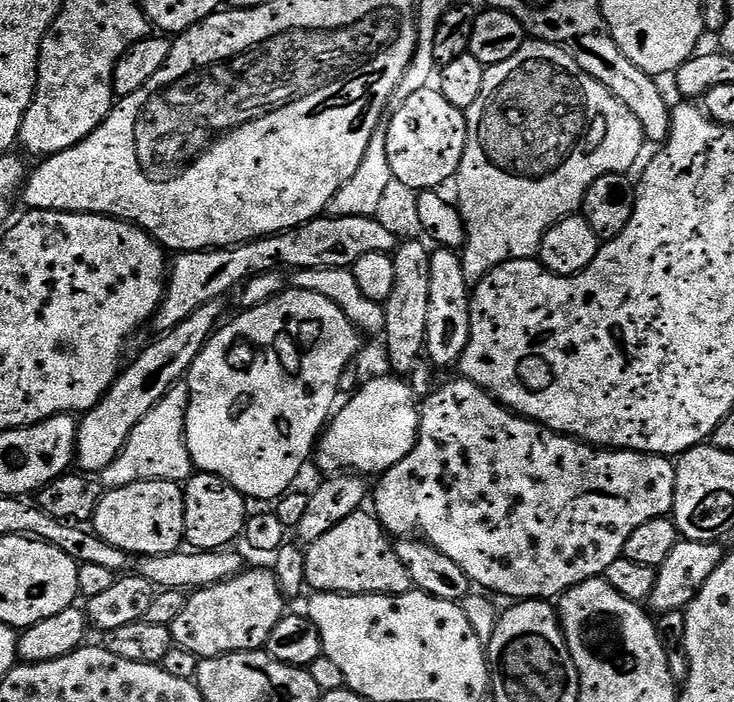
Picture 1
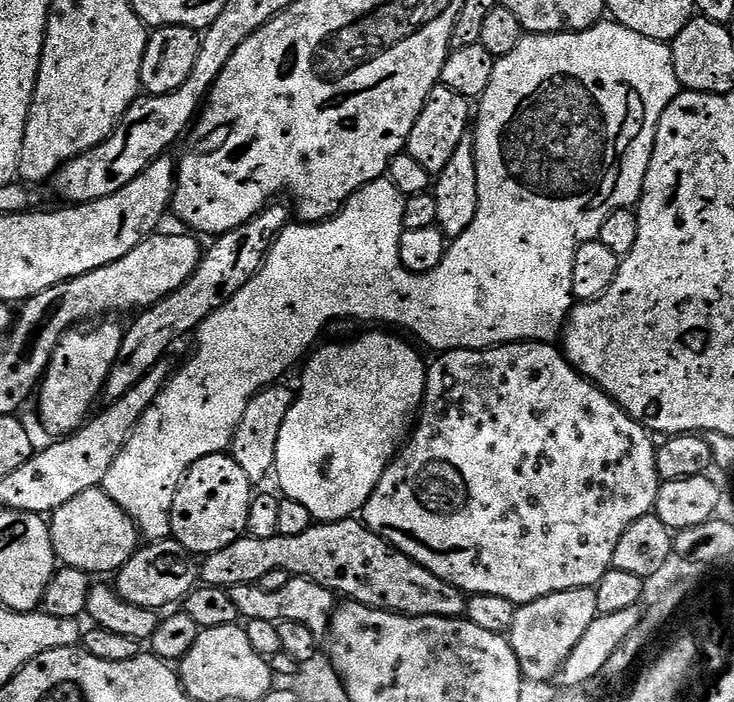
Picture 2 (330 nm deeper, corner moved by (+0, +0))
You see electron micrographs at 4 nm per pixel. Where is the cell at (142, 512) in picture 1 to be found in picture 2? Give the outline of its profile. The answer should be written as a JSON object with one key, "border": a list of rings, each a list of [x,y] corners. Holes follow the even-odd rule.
{"border":[[[103,487],[91,488],[78,494],[78,498],[70,498],[66,506],[51,513],[48,528],[57,561],[65,568],[77,568],[89,574],[119,572],[142,544],[134,521],[114,498],[104,493]]]}

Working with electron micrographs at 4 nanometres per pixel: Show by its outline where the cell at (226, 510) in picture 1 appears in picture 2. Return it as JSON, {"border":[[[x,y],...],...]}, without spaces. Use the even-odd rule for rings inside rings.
{"border":[[[215,452],[194,462],[176,490],[172,507],[172,535],[188,552],[203,558],[230,542],[239,540],[248,530],[248,511],[254,485],[234,457]]]}

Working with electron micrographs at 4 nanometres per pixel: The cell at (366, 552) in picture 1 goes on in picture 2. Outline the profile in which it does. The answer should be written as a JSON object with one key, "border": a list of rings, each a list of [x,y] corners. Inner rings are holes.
{"border":[[[356,518],[316,522],[310,530],[289,536],[254,538],[245,534],[230,546],[203,557],[198,564],[198,580],[200,584],[229,589],[255,584],[274,570],[286,570],[292,578],[305,576],[349,601],[401,612],[403,616],[460,618],[466,612],[465,593],[396,551]]]}

